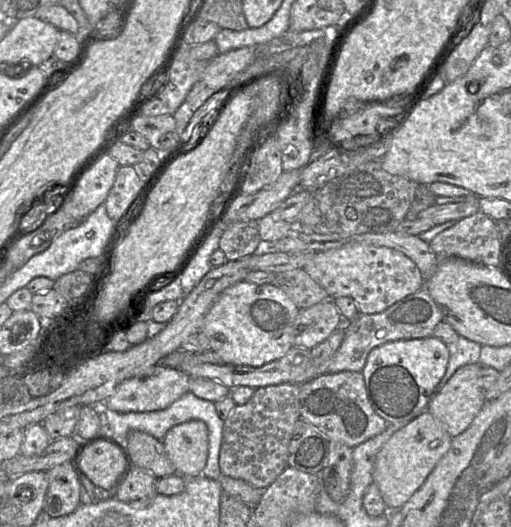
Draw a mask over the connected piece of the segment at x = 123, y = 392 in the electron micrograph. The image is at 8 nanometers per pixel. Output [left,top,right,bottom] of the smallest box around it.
[103,365,190,413]

